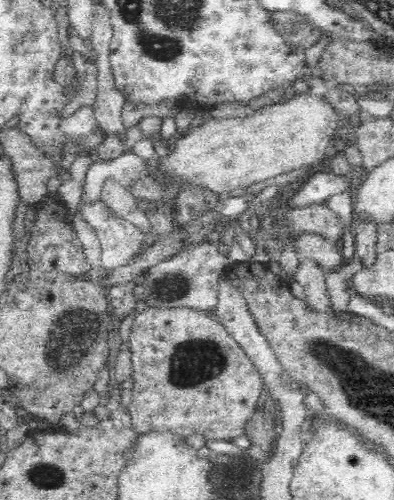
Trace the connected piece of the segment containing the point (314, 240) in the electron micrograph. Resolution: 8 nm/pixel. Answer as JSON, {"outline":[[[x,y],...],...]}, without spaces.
{"outline":[[[300,233],[294,240],[294,250],[298,257],[313,259],[325,270],[336,270],[346,262],[341,242],[331,242],[317,233]]]}

